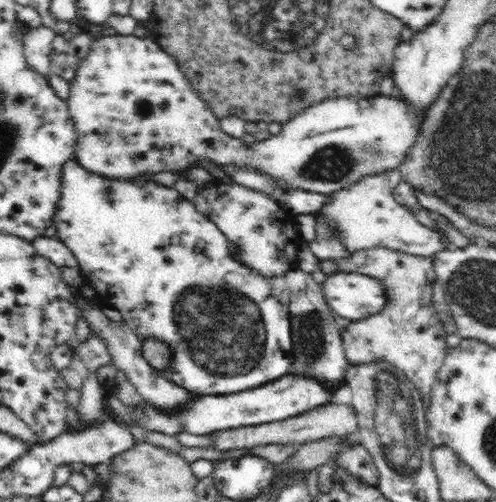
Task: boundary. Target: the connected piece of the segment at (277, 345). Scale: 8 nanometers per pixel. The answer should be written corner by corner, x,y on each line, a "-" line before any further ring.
72,158
64,164
61,172
60,198
57,200
52,225
58,233
56,238
60,239
76,257
77,268
84,276
91,294
99,299
100,305
118,310
122,315
122,322
140,337
140,342
143,342
146,337
154,337
154,339
168,343
173,348
172,365
166,370
158,371
162,377
198,395
226,395
271,383
273,380
290,373
290,368
295,362
295,355
292,348
291,316
288,312
288,306
282,305
272,296
270,284
264,275
228,258
226,236
216,227
214,221
205,216
204,213
200,213
194,207
194,203
185,199
177,187
159,185
156,181
151,180
148,174
137,175
136,178
128,178
128,180
100,176
88,172
77,163
75,158

